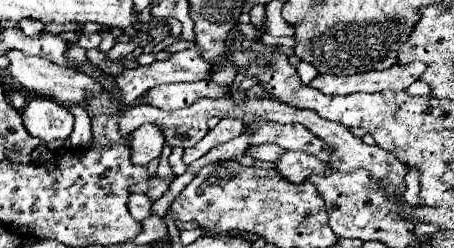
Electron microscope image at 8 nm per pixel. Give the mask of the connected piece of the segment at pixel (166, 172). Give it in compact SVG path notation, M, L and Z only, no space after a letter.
M165 146L162 150L162 154L160 155L160 162L157 168L156 174L164 180L172 181L174 179L171 167L168 162L168 158L172 152L171 146Z

